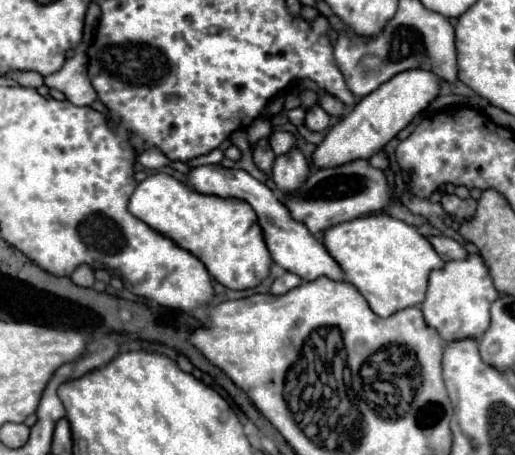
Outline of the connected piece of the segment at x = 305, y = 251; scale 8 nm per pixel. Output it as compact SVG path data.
M220 164L198 166L186 174L186 186L200 194L210 194L210 196L218 196L218 198L236 198L236 200L248 202L258 216L258 226L264 230L264 240L266 240L272 260L278 266L282 266L284 270L300 276L306 282L316 280L320 276L328 276L332 280L342 280L340 266L326 252L322 242L318 242L312 234L308 234L308 230L304 230L304 226L300 226L300 222L294 222L290 218L288 210L284 210L284 204L274 196L274 192L266 184L252 178L246 170L224 168Z

